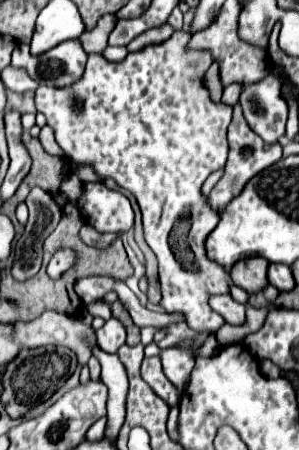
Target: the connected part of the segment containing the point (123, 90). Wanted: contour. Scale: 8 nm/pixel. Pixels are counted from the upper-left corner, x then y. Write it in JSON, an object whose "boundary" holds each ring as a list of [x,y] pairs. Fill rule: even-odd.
{"boundary":[[[176,31],[168,41],[128,53],[120,63],[106,61],[102,55],[94,53],[88,57],[84,75],[74,81],[72,87],[58,89],[40,85],[36,91],[36,109],[46,115],[46,123],[52,127],[56,143],[64,151],[68,171],[72,171],[72,165],[90,165],[100,181],[112,177],[138,199],[144,239],[160,263],[160,305],[166,313],[182,313],[186,325],[196,333],[208,333],[224,325],[224,319],[212,311],[208,299],[214,293],[230,293],[230,289],[228,271],[204,255],[204,239],[218,225],[218,213],[208,207],[200,187],[212,171],[218,171],[226,163],[226,129],[232,119],[232,107],[210,101],[202,85],[202,75],[212,61],[204,51],[186,51],[188,41],[190,35],[186,31]],[[76,101],[82,103],[80,111],[74,109]]]}

